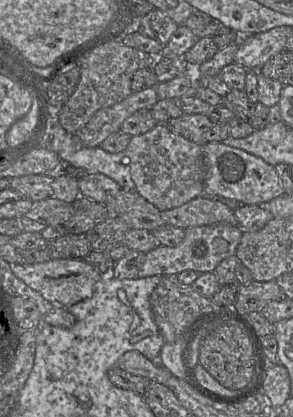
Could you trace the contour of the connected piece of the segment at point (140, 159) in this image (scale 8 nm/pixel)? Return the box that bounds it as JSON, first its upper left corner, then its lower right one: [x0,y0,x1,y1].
[125,124,205,211]

